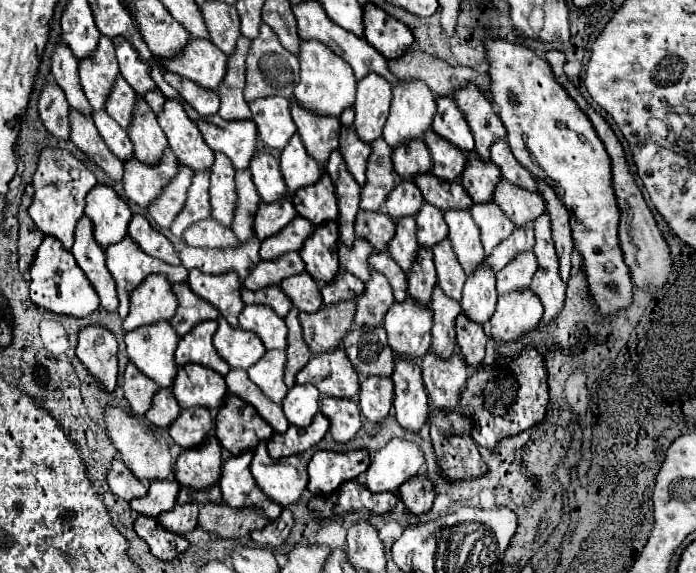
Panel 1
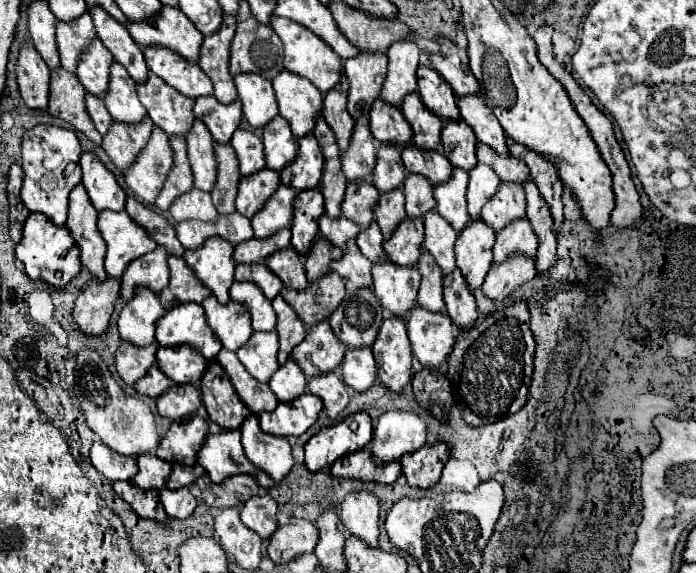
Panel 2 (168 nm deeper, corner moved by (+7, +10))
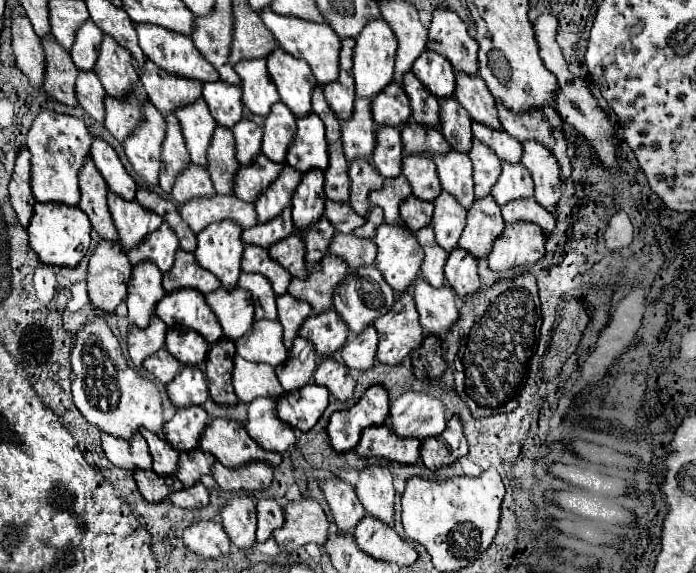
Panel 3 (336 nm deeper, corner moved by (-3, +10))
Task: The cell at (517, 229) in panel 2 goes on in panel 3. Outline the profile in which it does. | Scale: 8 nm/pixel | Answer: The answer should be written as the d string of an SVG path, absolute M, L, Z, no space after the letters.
M526 198L526 200L512 200L510 204L502 206L502 216L506 222L516 222L516 220L524 220L524 222L534 222L538 226L542 226L544 234L548 236L554 230L554 216L550 212L546 212L546 208L542 208L534 198Z

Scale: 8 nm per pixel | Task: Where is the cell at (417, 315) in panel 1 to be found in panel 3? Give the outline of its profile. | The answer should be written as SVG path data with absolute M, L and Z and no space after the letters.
M382 222L376 228L374 242L378 246L376 268L394 288L394 292L406 292L418 278L424 256L414 232L402 222Z

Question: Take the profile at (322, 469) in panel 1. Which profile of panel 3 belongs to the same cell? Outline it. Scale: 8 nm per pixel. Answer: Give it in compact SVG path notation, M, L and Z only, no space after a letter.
M374 384L374 388L368 388L352 408L338 410L332 414L328 424L332 448L336 452L352 450L358 444L364 428L384 424L388 416L390 416L388 392L380 384Z

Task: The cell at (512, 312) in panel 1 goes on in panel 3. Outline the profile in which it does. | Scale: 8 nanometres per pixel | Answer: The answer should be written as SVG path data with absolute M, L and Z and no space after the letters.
M504 224L502 236L494 240L488 264L492 270L508 270L544 256L544 232L536 224Z

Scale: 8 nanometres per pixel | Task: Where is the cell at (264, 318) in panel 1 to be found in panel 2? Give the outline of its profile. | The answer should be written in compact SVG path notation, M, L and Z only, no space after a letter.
M234 282L230 288L230 298L248 308L252 316L252 328L256 332L270 332L276 328L276 312L270 300L252 282Z

